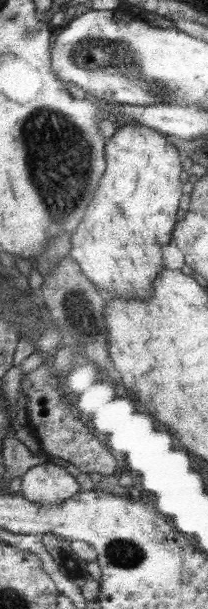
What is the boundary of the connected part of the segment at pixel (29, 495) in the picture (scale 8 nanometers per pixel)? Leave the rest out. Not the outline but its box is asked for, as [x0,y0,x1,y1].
[20,462,78,506]

